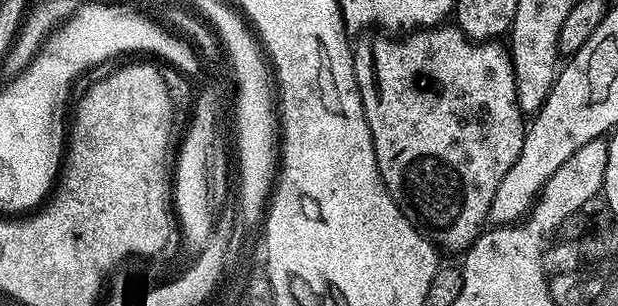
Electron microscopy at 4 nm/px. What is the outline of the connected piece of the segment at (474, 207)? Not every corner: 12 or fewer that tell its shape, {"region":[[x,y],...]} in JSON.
{"region":[[455,24],[352,63],[382,180],[467,251],[526,116],[512,55]]}

